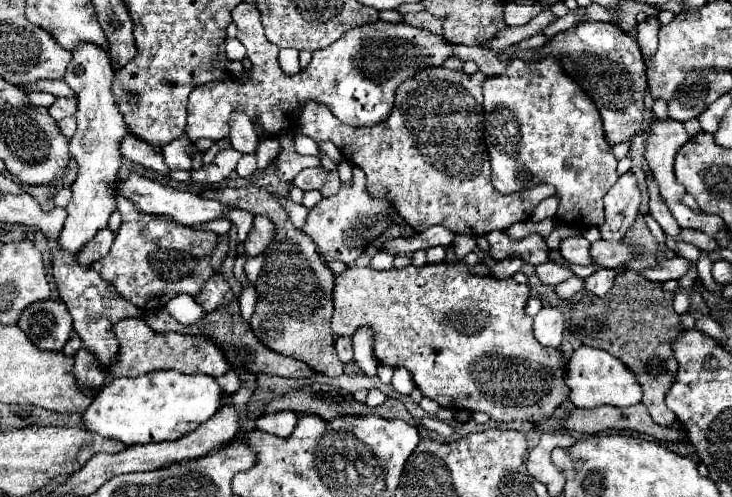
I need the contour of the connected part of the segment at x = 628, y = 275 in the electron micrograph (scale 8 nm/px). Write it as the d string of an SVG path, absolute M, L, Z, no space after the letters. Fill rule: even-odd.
M626 269L616 277L612 289L604 297L584 293L584 297L570 309L570 331L582 341L582 345L608 351L636 375L644 393L642 403L658 425L678 425L674 413L664 405L664 395L672 387L678 369L672 341L682 331L678 313L672 309L672 299L674 293L664 291L662 283L648 281L636 271Z

